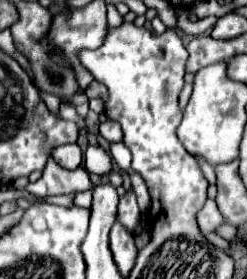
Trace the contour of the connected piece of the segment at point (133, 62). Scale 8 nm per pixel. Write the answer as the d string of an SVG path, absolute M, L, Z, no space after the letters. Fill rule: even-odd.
M124 22L110 30L102 48L80 52L80 62L110 92L106 118L122 126L124 144L132 152L132 168L142 174L150 190L150 228L172 232L172 236L176 232L188 236L190 230L198 228L196 212L208 200L208 180L196 158L182 148L176 136L182 120L178 98L184 88L188 52L172 28L164 34L154 34L148 28L136 28Z

